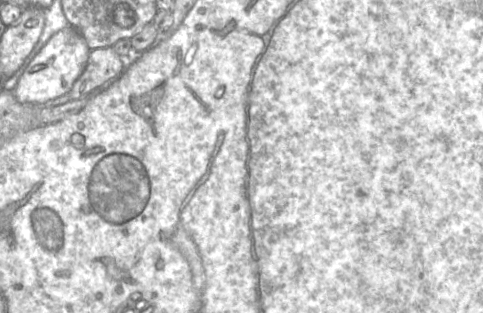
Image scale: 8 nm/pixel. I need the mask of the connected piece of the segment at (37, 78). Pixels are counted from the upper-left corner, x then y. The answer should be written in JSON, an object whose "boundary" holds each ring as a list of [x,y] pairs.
{"boundary":[[[72,26],[58,31],[41,48],[21,75],[13,91],[14,96],[20,103],[45,105],[68,94],[83,73],[90,51],[84,37]]]}

